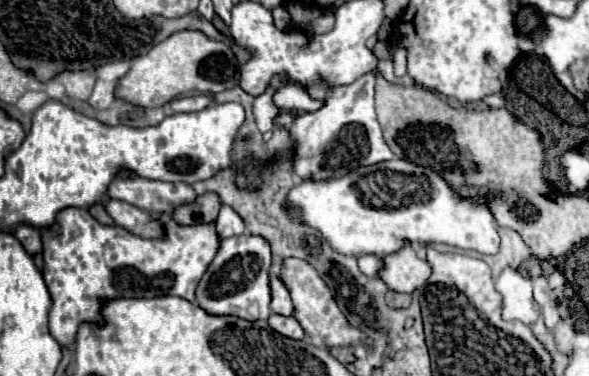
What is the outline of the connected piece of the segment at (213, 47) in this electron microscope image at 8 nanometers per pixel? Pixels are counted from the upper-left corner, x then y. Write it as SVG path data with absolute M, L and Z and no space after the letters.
M183 30L177 32L173 36L169 36L167 40L155 44L155 48L151 48L151 52L147 52L145 56L137 56L129 68L129 72L117 82L115 88L115 96L119 100L127 100L129 104L139 104L141 108L157 108L157 106L165 106L169 104L173 98L187 94L187 92L203 92L203 94L217 94L223 90L229 90L233 86L239 84L239 68L237 68L237 60L231 52L231 48L225 42L213 42L209 40L203 32L193 32L193 30Z

